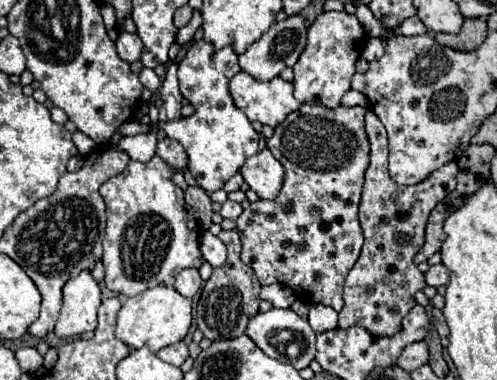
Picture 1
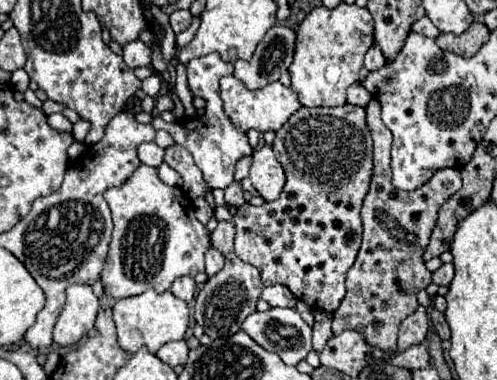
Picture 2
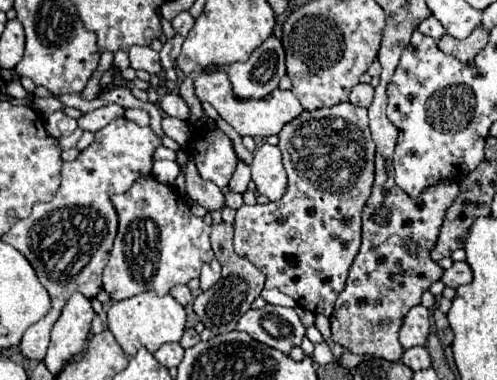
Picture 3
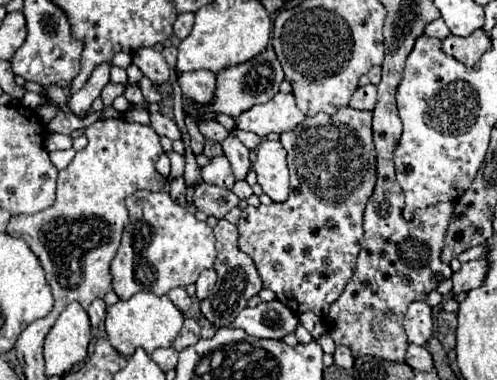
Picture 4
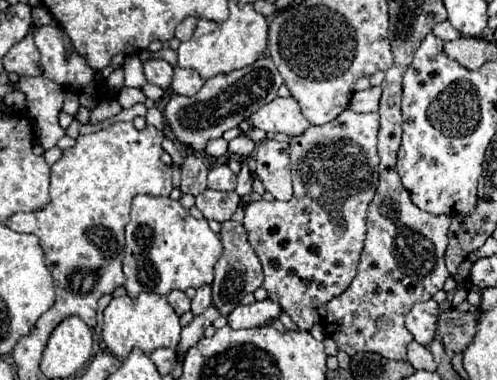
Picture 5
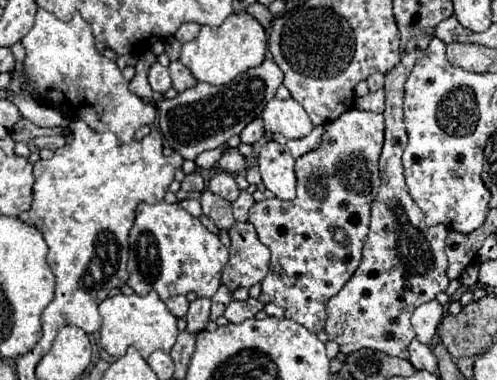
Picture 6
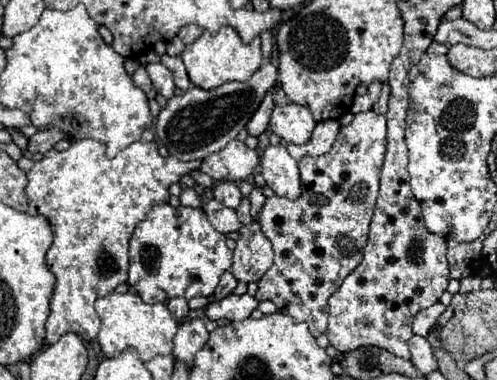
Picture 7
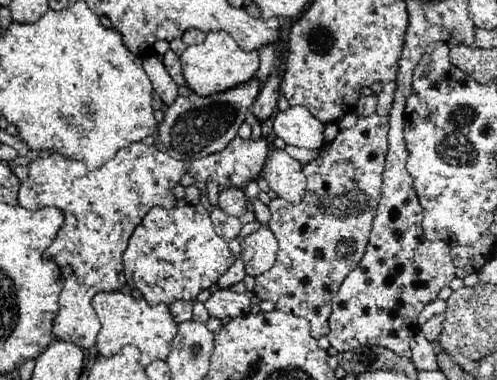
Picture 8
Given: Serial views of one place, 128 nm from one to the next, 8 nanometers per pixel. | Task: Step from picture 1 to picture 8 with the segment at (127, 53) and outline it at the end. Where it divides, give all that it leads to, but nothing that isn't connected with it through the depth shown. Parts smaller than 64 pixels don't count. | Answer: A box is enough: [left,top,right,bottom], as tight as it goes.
[142,54,178,104]

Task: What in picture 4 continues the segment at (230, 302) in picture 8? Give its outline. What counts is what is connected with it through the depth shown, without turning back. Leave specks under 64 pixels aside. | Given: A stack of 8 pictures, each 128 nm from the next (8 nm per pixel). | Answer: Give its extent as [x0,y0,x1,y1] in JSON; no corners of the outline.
[234,300,298,338]

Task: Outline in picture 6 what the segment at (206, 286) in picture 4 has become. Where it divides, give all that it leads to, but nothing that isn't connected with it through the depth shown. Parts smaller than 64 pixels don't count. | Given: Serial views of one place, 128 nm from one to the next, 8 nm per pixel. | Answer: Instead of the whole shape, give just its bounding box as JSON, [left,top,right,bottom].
[186,298,210,334]

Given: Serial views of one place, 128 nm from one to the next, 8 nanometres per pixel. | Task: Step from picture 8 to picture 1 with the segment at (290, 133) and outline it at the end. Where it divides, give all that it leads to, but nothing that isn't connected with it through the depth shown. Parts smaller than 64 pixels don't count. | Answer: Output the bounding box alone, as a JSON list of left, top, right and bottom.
[228,72,300,128]

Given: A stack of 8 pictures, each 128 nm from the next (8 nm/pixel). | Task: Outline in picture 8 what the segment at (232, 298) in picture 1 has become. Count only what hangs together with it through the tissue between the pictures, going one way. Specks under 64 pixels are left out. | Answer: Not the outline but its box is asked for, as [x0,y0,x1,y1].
[240,226,278,276]

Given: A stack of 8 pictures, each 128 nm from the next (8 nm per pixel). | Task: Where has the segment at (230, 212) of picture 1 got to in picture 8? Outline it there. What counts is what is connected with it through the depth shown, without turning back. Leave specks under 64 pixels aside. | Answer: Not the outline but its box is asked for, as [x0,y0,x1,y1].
[252,74,280,120]

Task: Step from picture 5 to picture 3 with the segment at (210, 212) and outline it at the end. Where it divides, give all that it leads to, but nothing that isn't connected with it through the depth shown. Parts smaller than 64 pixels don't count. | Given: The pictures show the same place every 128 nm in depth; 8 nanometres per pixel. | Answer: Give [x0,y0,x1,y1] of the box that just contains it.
[178,150,224,212]

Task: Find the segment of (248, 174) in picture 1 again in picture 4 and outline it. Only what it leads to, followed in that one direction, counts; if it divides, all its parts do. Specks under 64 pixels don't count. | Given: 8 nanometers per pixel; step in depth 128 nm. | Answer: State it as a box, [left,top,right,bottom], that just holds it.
[254,142,288,202]

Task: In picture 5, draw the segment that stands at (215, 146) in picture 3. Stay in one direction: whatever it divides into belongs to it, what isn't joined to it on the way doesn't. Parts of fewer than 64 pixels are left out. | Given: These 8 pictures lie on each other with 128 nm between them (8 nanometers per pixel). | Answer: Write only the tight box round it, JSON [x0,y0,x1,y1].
[208,164,236,192]

